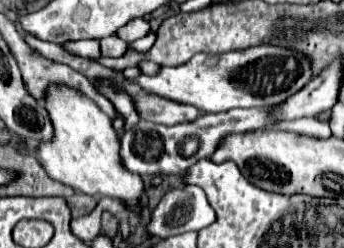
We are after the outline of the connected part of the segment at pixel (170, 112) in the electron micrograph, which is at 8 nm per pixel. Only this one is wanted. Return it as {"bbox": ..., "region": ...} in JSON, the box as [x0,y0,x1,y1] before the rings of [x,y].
{"bbox":[125,80,201,126],"region":[[[125,80],[125,92],[133,94],[133,102],[137,106],[137,114],[141,120],[173,126],[179,122],[191,122],[201,114],[195,106],[171,102],[157,94],[145,94],[145,90],[135,86],[133,80]]]}

